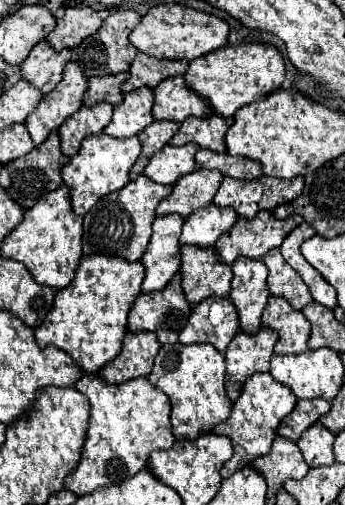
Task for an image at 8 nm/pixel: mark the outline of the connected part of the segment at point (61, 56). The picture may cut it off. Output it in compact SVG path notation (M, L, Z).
M41 40L31 54L21 64L21 74L43 94L51 92L63 74L65 64L71 60L71 50L63 48L61 52L53 50L47 40Z

